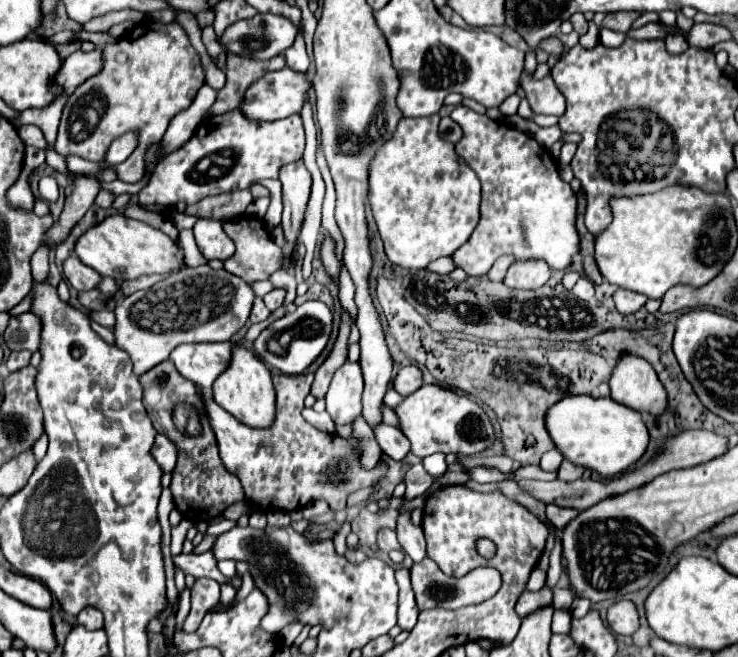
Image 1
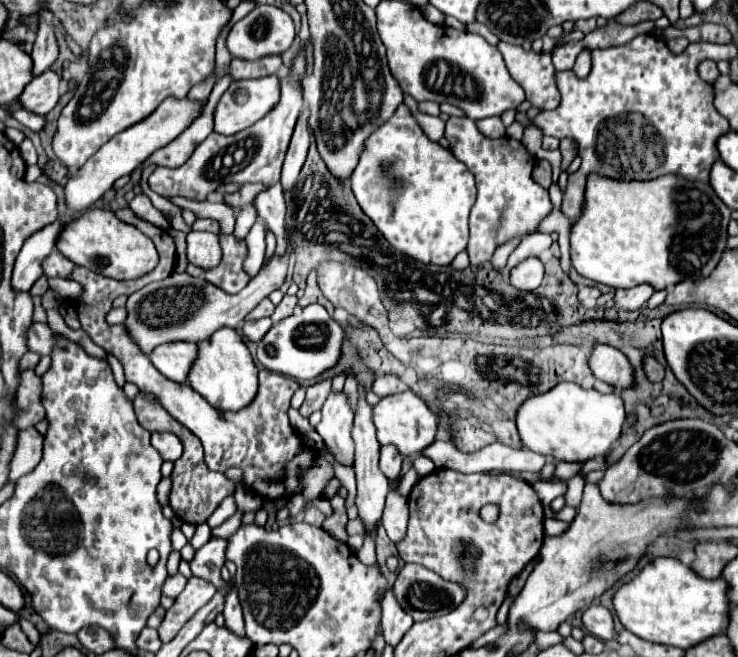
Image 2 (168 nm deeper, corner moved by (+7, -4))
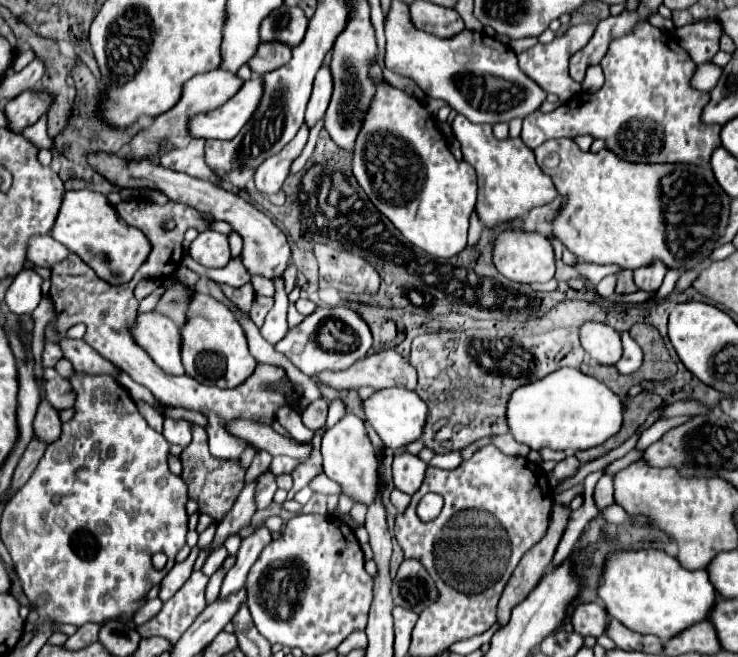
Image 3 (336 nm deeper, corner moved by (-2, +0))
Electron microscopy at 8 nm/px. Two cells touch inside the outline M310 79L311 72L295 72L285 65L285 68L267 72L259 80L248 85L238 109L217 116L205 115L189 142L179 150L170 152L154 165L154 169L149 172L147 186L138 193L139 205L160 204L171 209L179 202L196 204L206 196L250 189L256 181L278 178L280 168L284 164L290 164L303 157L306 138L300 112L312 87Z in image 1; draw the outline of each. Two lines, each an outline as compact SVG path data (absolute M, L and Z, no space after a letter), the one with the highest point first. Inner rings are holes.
M292 68L267 72L259 80L248 85L244 92L243 101L240 101L238 110L248 122L269 123L301 112L303 104L308 99L311 85L311 72L295 72Z
M238 109L217 116L205 115L189 142L179 150L170 152L154 165L154 169L149 172L150 179L147 186L138 193L139 205L160 204L171 209L179 202L188 205L196 204L206 196L250 189L250 186L256 181L278 178L280 168L284 164L290 164L303 157L306 147L305 139L300 113L269 123L248 122L243 115L240 115Z

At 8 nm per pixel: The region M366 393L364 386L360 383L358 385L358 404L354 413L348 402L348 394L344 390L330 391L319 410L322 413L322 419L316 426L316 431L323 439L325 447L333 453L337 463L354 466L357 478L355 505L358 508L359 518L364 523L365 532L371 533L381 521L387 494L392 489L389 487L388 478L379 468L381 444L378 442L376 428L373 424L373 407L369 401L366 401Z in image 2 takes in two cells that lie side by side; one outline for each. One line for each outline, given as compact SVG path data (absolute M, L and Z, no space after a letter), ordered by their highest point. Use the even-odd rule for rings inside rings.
M360 383L358 385L358 404L355 410L351 433L355 443L355 459L353 466L357 478L355 505L358 508L359 518L364 523L365 532L371 533L381 521L387 494L389 494L389 491L392 489L389 487L388 478L386 478L385 474L383 474L379 468L381 444L378 442L376 428L373 424L373 407L369 404L369 401L366 401L366 393L364 386Z
M344 390L330 391L319 410L322 419L316 426L317 434L333 453L335 461L345 466L353 465L355 459L355 443L351 433L355 413L348 401Z

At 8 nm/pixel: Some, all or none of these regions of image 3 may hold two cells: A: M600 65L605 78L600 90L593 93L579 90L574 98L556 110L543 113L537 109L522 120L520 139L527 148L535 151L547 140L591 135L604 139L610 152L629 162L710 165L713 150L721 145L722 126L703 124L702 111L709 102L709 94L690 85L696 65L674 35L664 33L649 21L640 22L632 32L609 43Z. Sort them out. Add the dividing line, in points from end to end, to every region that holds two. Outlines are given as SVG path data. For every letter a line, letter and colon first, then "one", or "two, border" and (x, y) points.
A: one

